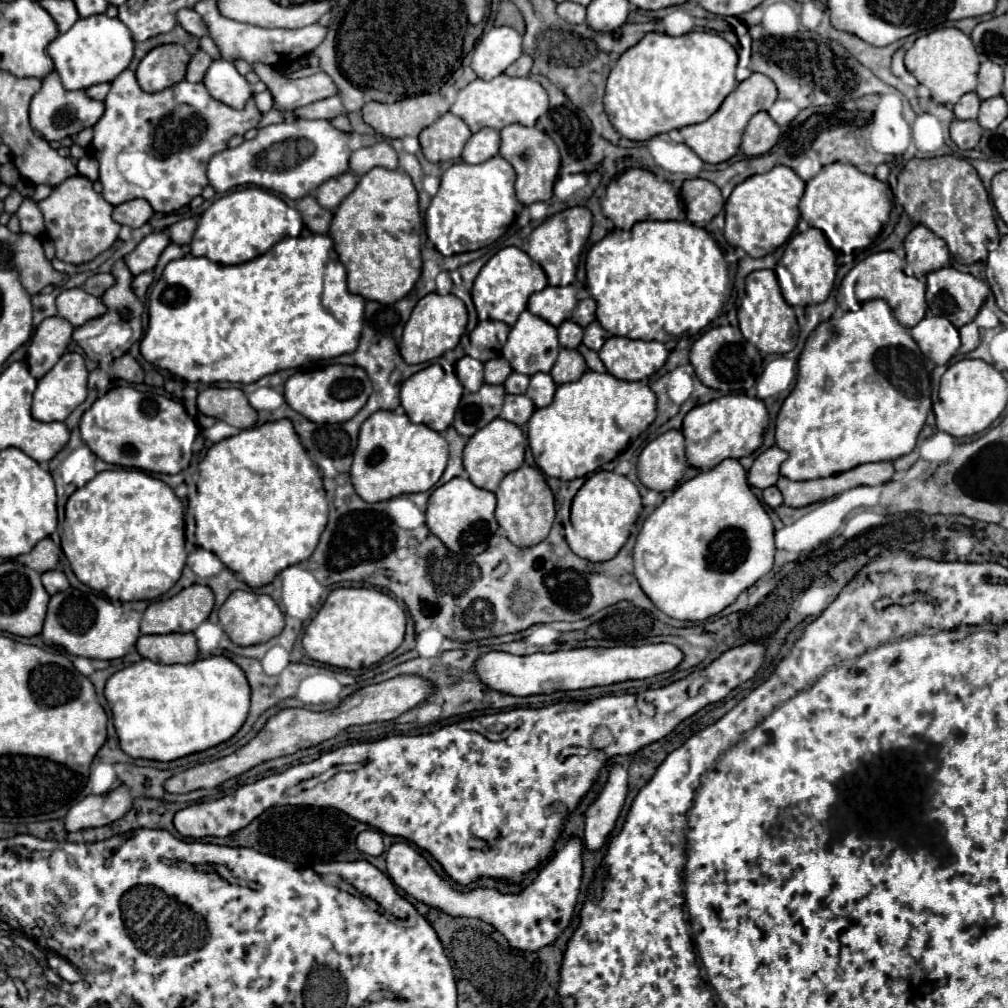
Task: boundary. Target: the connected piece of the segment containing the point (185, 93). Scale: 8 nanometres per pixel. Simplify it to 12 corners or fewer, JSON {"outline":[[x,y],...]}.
{"outline":[[120,73],[94,125],[110,205],[172,213],[256,127],[204,83]]}

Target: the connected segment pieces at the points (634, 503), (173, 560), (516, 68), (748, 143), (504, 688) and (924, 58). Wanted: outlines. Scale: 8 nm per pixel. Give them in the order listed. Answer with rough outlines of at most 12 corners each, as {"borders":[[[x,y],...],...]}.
{"borders":[[[614,471],[586,479],[565,539],[578,557],[610,561],[642,503]],[[139,469],[98,473],[58,524],[74,575],[154,601],[196,543],[182,501]],[[522,55],[504,73],[508,77],[528,77],[530,55]],[[762,111],[750,119],[740,149],[748,157],[776,145],[780,127]],[[670,643],[476,661],[484,685],[538,695],[676,669]],[[960,29],[918,37],[904,65],[936,103],[976,91],[981,63]]]}

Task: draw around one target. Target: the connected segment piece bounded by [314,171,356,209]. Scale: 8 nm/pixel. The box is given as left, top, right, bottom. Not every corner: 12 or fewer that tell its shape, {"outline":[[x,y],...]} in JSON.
{"outline":[[350,171],[324,181],[316,201],[336,209],[356,187]]}

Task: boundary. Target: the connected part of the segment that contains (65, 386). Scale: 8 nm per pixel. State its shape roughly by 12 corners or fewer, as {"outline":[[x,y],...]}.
{"outline":[[64,353],[38,381],[32,417],[66,421],[88,393],[84,359]]}

